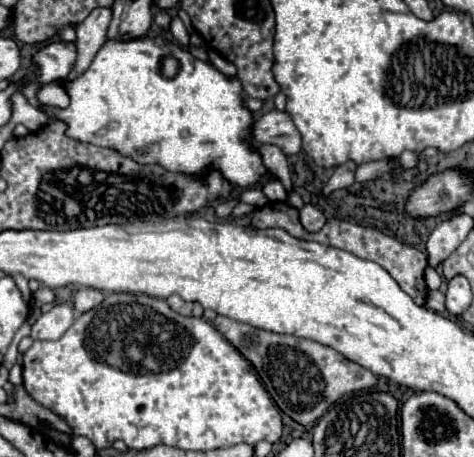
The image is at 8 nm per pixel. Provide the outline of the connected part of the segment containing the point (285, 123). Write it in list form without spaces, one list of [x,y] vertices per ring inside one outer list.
[[[269,111],[253,125],[253,137],[259,143],[273,143],[285,155],[295,155],[301,149],[301,135],[287,111]]]

